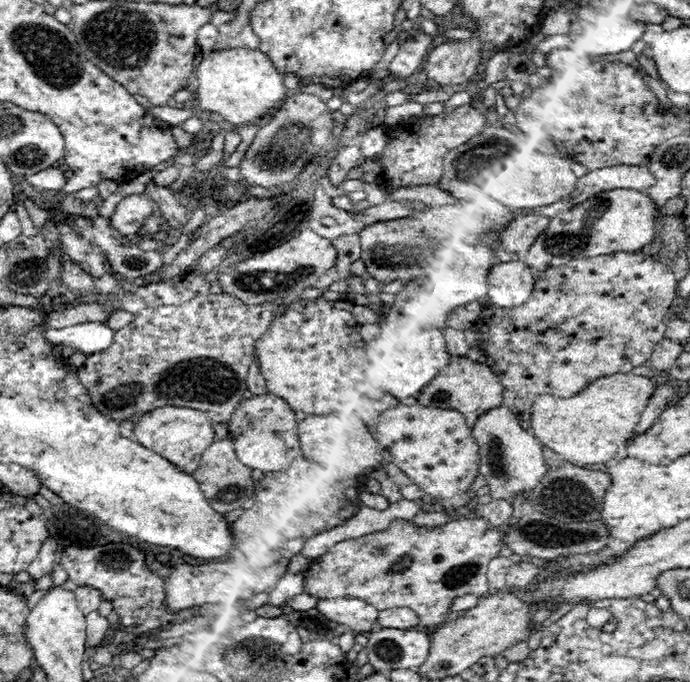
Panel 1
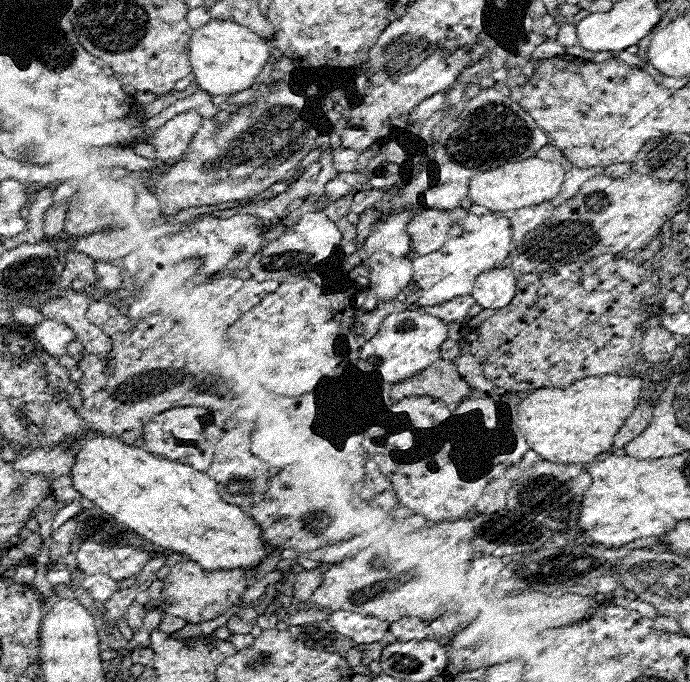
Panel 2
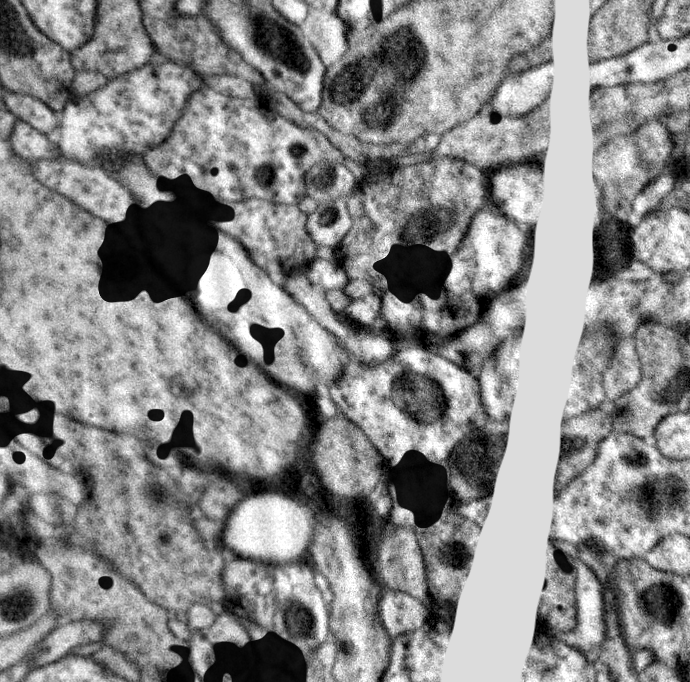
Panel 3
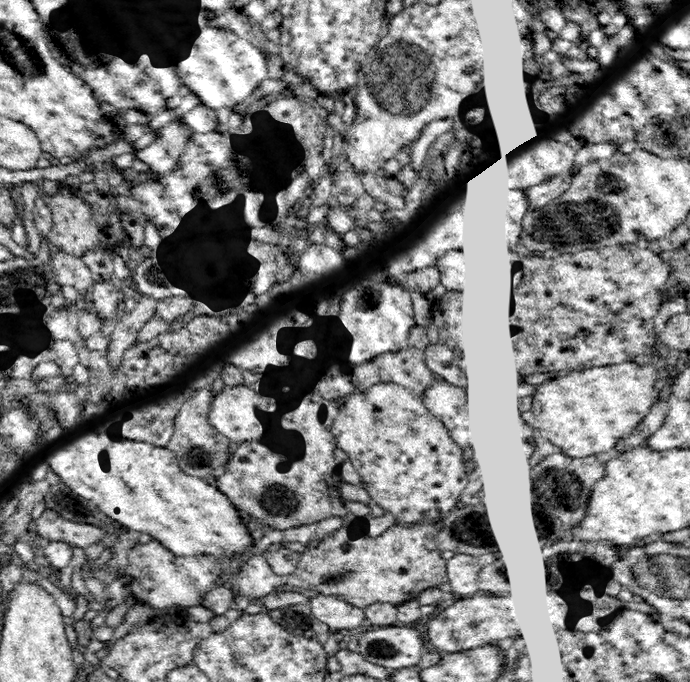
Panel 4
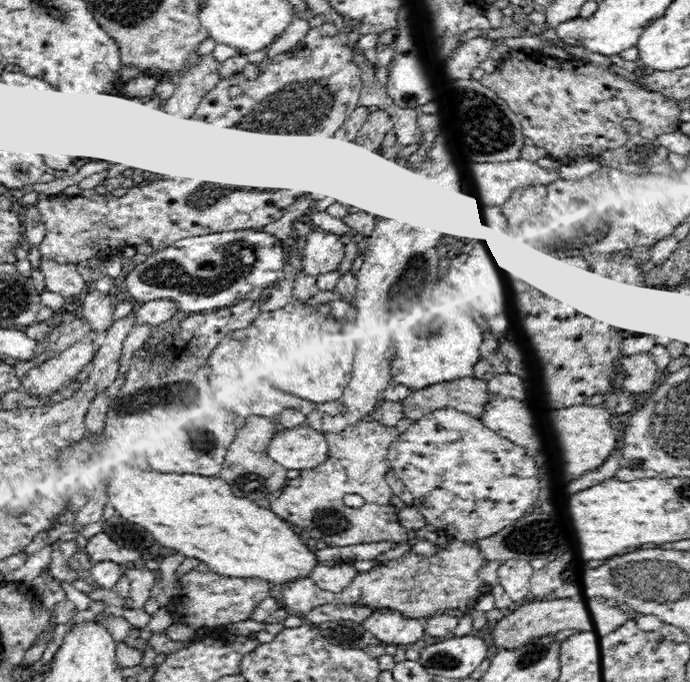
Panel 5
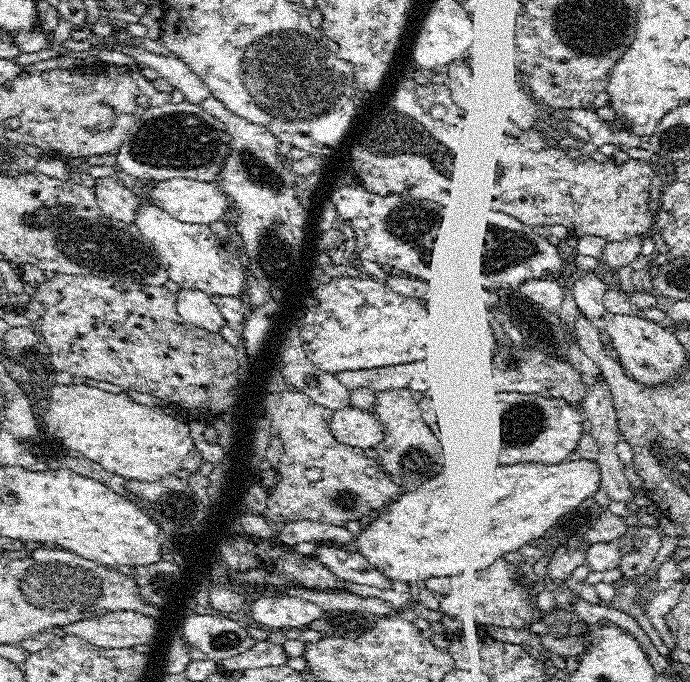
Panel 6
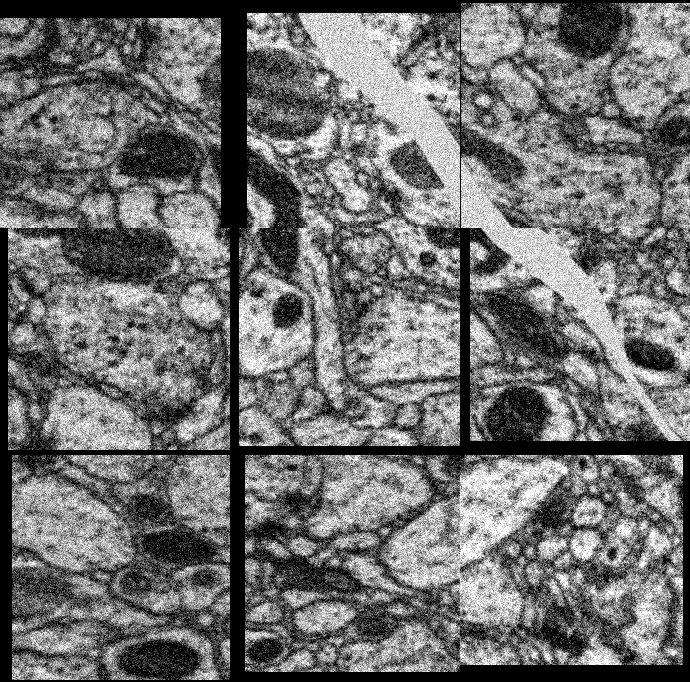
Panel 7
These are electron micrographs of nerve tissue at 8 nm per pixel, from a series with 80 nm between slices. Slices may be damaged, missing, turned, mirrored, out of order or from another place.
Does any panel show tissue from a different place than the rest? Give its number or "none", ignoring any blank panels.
3

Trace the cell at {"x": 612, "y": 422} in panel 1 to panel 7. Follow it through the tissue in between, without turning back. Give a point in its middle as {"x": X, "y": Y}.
{"x": 105, "y": 437}

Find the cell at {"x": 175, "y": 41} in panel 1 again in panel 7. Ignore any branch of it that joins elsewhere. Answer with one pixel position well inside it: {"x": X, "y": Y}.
{"x": 573, "y": 37}

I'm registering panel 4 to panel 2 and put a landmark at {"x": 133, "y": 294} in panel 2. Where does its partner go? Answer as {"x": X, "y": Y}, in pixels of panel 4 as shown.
{"x": 125, "y": 308}

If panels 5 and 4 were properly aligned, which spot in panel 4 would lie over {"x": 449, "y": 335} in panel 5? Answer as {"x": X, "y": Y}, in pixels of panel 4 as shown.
{"x": 387, "y": 304}

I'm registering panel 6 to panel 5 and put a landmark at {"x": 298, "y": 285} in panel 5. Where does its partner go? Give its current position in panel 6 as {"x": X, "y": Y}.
{"x": 341, "y": 256}

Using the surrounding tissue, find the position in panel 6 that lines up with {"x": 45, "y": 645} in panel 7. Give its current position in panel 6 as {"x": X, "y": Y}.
{"x": 87, "y": 636}

